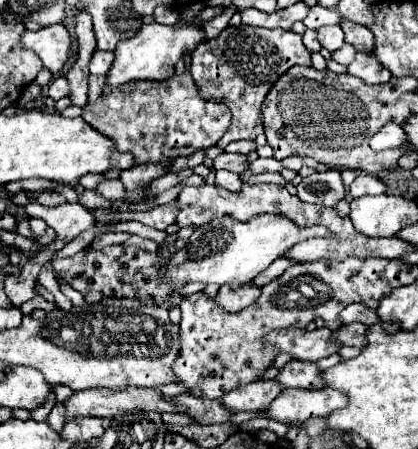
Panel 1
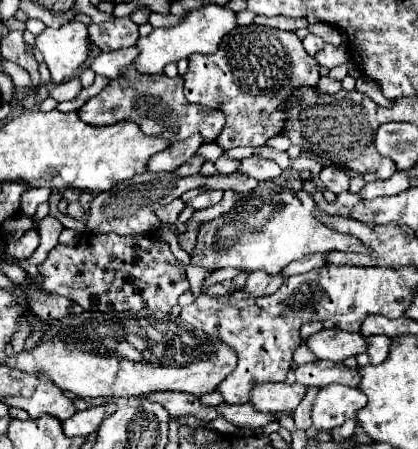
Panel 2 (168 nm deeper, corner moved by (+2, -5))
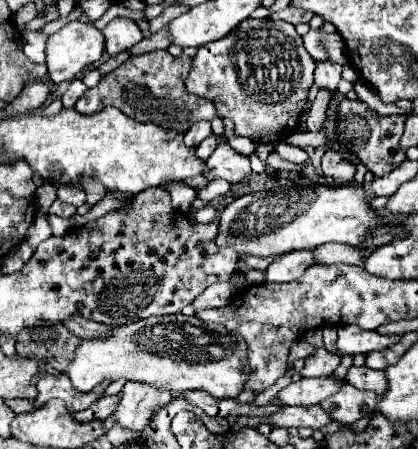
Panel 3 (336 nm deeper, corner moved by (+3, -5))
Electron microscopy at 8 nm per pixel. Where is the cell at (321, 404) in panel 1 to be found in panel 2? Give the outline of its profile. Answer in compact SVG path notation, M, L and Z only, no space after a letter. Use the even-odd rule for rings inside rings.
M329 384L321 388L313 404L311 410L313 426L317 430L333 430L341 426L345 420L355 418L357 410L361 410L365 404L367 404L367 396L361 394L359 388Z

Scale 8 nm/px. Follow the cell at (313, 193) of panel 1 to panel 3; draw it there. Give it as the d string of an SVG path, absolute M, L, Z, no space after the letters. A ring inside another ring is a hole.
M326 152L322 156L322 172L326 178L334 178L342 184L348 184L354 178L354 166L336 152Z

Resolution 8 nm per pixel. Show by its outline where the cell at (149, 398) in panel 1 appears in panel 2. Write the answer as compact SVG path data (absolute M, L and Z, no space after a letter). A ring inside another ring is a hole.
M155 392L155 394L149 394L149 400L163 404L173 418L179 414L183 414L183 416L193 414L205 422L219 418L219 412L213 406L203 404L201 398L187 394L187 392Z

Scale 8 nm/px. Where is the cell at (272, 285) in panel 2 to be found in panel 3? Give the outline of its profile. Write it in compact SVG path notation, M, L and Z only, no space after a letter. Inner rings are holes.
M290 252L276 258L264 272L264 282L294 282L312 266L312 252Z

